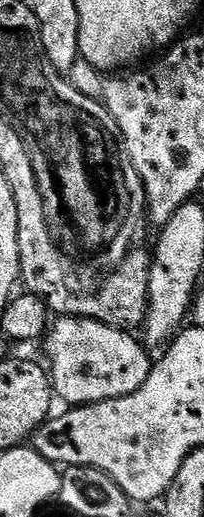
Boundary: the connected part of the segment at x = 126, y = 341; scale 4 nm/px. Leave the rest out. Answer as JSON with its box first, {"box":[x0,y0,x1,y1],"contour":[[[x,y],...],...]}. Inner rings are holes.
{"box":[45,316,152,406],"contour":[[[61,316],[55,319],[45,337],[50,360],[50,376],[57,396],[68,406],[95,404],[136,394],[152,367],[147,345],[137,335],[121,328],[110,327],[96,319]]]}

